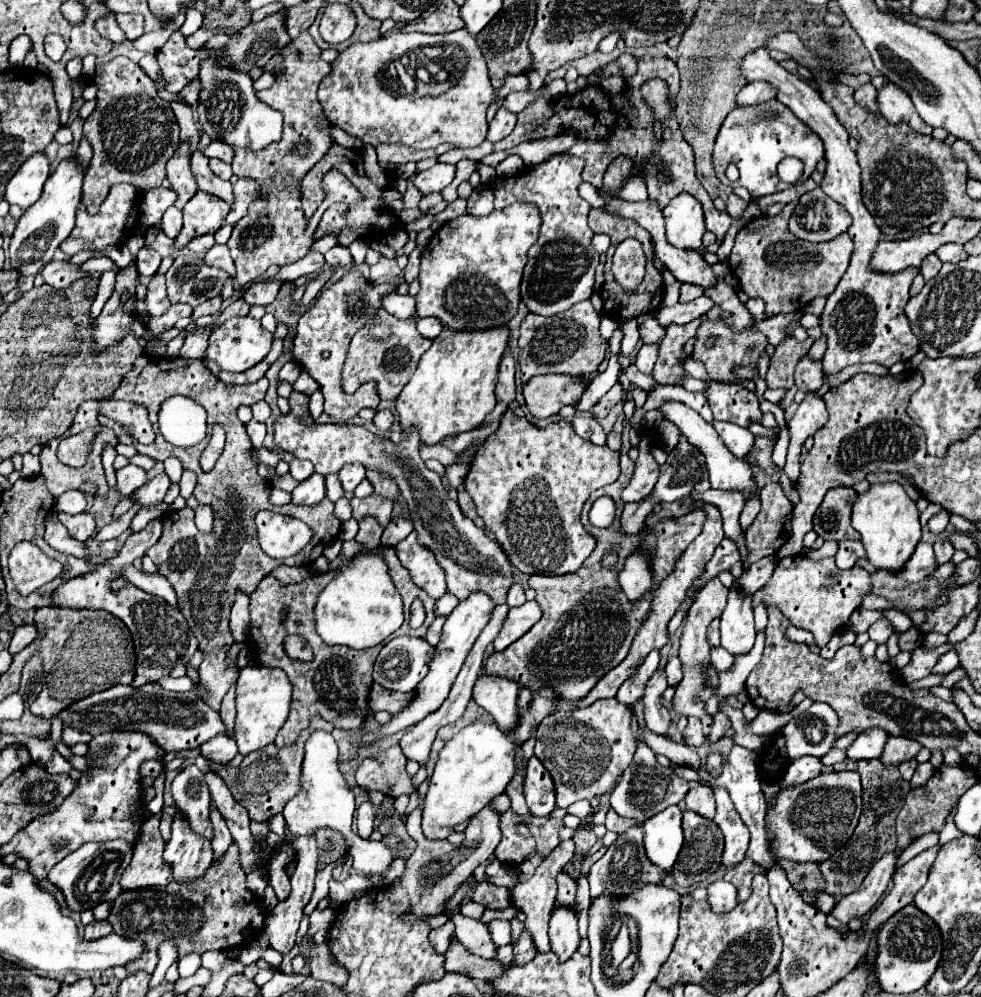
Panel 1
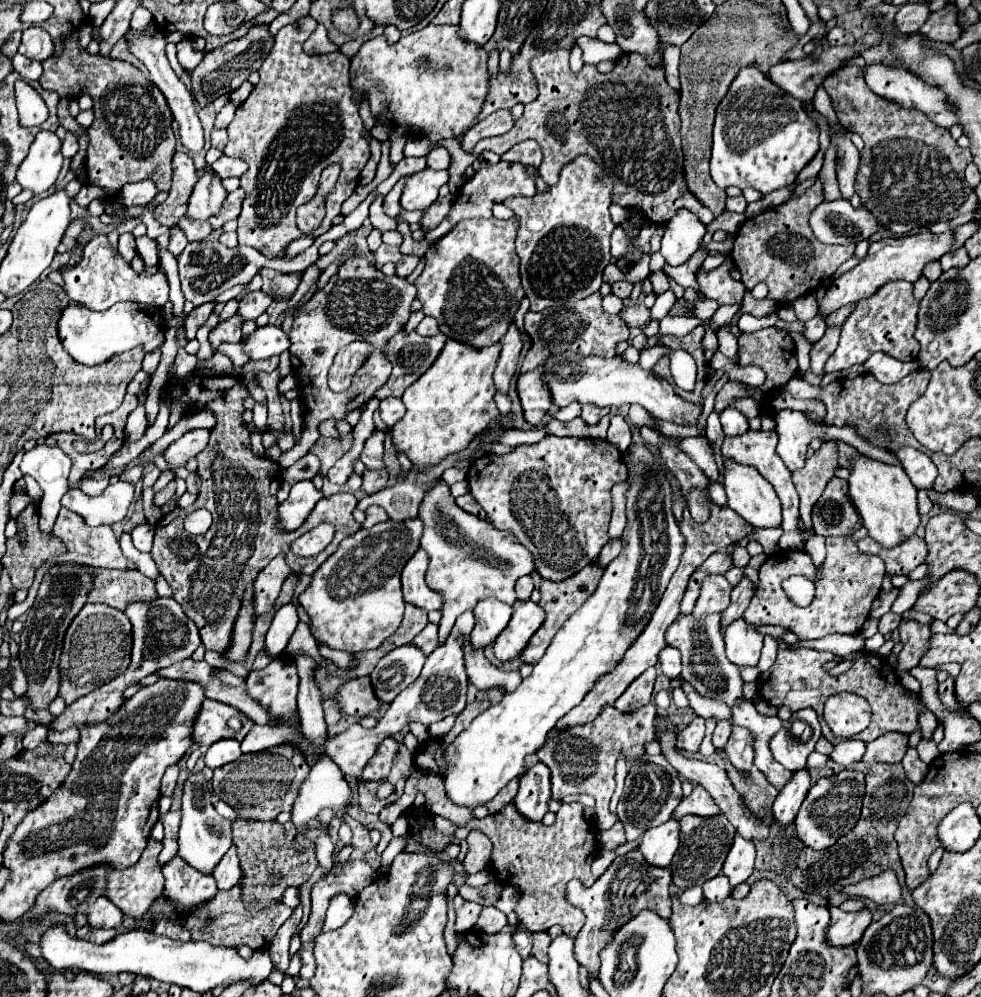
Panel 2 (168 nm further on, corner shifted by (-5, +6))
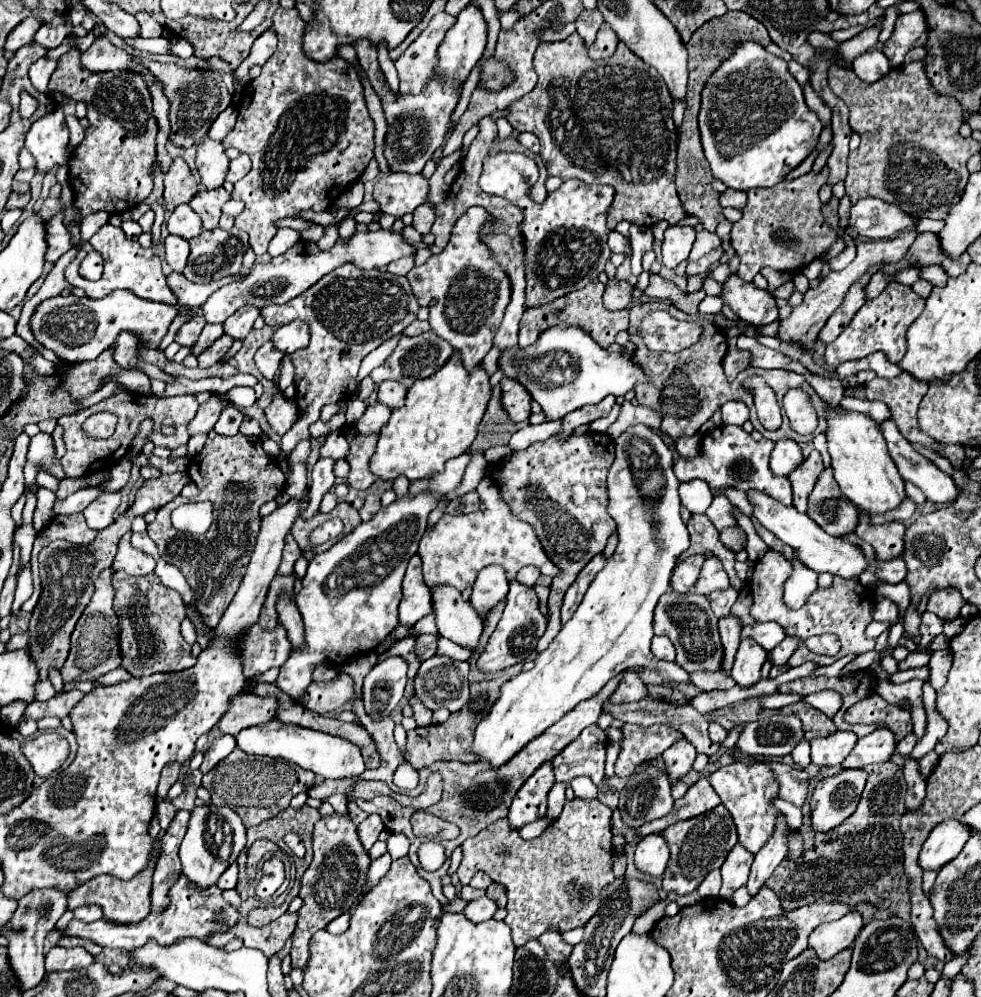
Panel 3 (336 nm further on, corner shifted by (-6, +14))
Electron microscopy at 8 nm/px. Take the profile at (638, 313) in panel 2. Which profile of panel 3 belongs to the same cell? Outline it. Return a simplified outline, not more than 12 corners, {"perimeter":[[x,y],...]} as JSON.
{"perimeter":[[608,279],[604,307],[628,309],[632,287],[626,281]]}

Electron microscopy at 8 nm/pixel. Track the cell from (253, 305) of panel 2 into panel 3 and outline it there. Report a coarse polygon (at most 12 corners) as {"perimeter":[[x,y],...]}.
{"perimeter":[[246,305],[224,321],[224,333],[246,339],[260,309]]}

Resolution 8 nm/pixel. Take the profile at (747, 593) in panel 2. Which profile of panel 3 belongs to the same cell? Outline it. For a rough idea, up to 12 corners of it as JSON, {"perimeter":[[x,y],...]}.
{"perimeter":[[734,615],[720,621],[720,639],[724,645],[724,665],[730,675],[736,649],[740,647],[742,625]]}

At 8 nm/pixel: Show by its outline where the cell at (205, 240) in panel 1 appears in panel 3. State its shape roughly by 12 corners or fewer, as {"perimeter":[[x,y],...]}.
{"perimeter":[[180,205],[168,219],[168,233],[192,239],[202,231],[200,217]]}

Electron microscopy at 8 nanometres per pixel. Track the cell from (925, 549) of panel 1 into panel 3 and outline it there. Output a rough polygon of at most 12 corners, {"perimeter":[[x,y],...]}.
{"perimeter":[[860,511],[856,537],[870,543],[888,561],[904,551],[906,525],[872,525]]}

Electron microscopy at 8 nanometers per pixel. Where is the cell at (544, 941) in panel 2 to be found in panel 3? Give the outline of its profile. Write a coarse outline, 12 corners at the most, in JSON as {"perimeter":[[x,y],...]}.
{"perimeter":[[548,931],[538,941],[550,961],[564,965],[572,947],[558,931]]}

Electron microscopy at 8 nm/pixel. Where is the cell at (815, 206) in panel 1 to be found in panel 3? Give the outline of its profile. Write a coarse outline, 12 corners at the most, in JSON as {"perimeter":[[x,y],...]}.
{"perimeter":[[866,197],[848,225],[868,239],[886,239],[916,225],[898,205]]}

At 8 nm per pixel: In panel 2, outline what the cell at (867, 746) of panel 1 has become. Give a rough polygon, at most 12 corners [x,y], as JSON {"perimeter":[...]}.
{"perimeter":[[845,739],[831,759],[843,767],[863,759],[865,741]]}

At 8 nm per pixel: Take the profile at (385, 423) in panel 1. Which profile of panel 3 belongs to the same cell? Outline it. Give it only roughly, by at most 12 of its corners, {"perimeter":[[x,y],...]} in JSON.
{"perimeter":[[396,381],[378,387],[378,401],[390,409],[402,407],[406,387]]}

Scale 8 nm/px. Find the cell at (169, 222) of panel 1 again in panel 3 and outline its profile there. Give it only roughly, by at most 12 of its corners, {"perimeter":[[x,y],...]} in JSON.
{"perimeter":[[168,235],[166,263],[182,273],[190,253],[188,241]]}

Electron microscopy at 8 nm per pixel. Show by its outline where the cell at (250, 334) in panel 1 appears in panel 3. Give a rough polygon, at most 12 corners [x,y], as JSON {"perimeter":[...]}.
{"perimeter":[[304,321],[276,327],[272,343],[282,353],[308,347],[310,329]]}

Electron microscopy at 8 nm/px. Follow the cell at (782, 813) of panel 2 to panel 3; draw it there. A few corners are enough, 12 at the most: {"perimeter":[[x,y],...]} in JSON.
{"perimeter":[[786,821],[754,857],[746,889],[754,897],[786,857]]}

